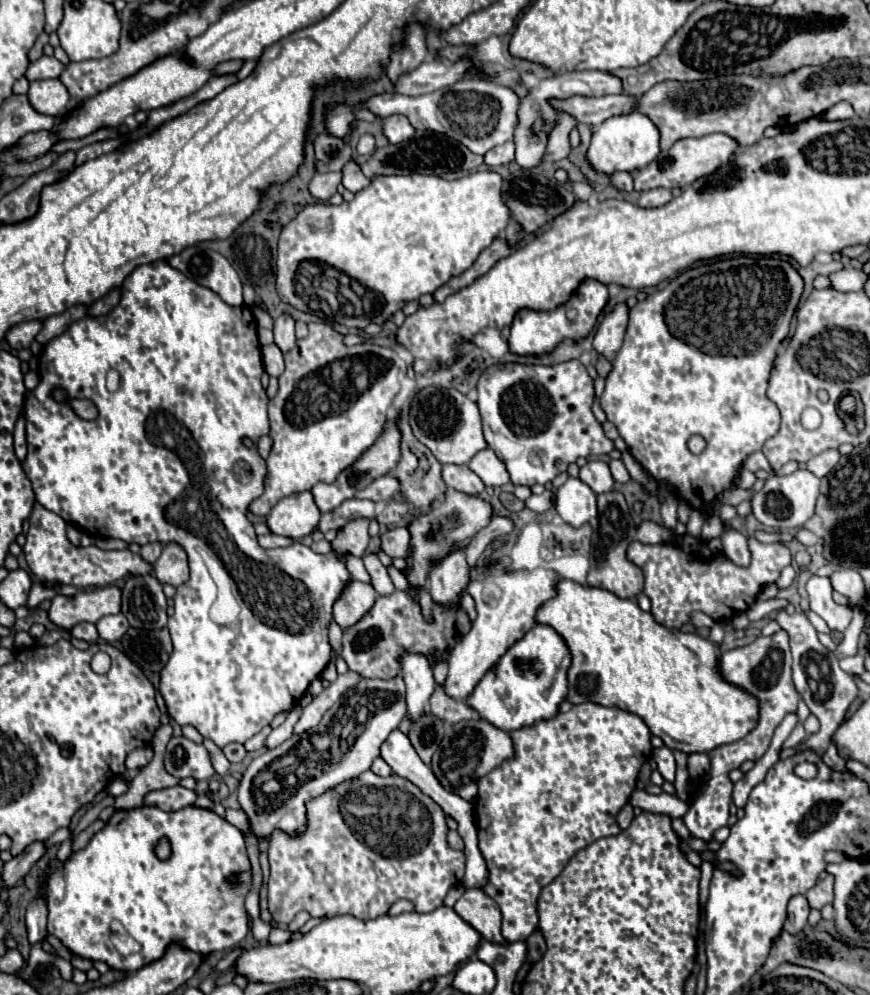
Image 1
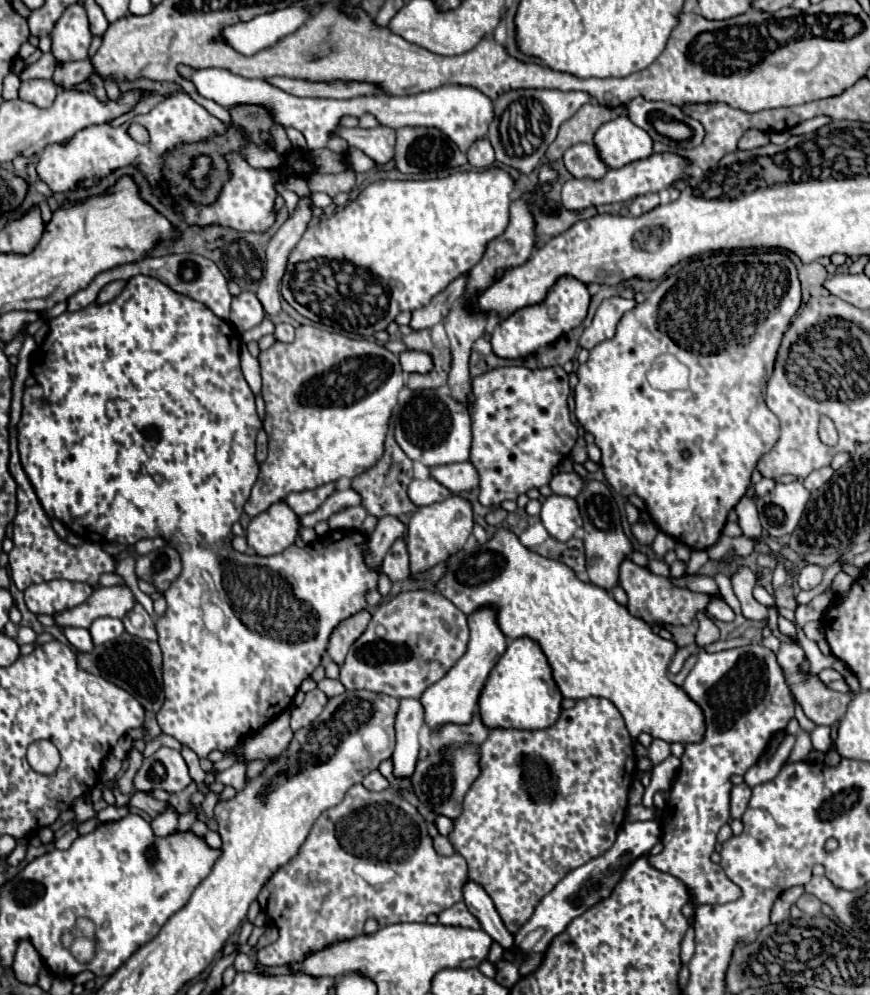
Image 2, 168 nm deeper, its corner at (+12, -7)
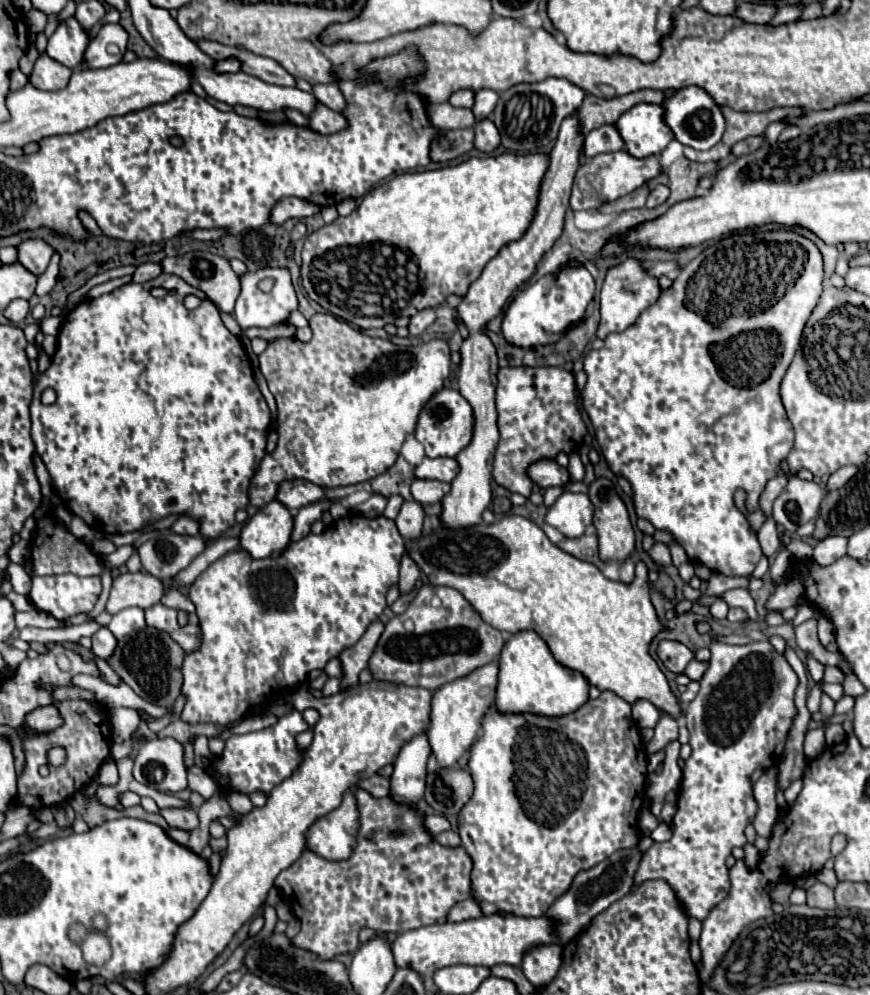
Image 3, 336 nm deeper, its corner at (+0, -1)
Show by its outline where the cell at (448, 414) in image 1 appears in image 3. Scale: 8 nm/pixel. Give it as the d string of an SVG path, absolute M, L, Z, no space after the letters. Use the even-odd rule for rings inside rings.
M444 387L422 407L416 423L416 439L426 447L428 457L456 457L472 441L474 415L470 403L452 387Z

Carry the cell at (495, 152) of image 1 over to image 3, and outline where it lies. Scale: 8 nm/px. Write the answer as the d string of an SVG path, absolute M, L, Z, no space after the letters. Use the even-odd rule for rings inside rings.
M486 119L474 125L476 131L476 139L474 139L474 147L482 153L494 153L500 147L500 133L496 129L496 125Z

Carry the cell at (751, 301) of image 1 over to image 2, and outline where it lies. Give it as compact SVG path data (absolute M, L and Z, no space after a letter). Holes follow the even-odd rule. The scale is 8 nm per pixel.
M726 249L726 251L708 253L708 255L692 259L684 269L680 269L678 273L666 277L654 291L650 291L644 303L640 303L638 307L634 307L632 311L628 311L620 319L614 339L598 343L598 347L594 347L590 351L588 361L576 369L578 385L574 389L574 403L576 403L574 415L576 415L578 423L588 433L594 435L594 443L602 451L600 467L604 471L606 481L622 497L624 495L638 495L646 503L646 509L648 509L654 525L658 527L658 531L666 531L666 535L670 535L678 543L688 545L690 549L706 551L708 547L716 545L716 541L720 539L722 529L726 525L728 513L736 507L736 503L746 495L746 491L750 487L750 479L752 479L752 473L754 473L754 469L758 465L758 459L762 455L766 455L780 437L780 421L766 407L764 393L766 393L766 381L768 381L768 377L770 377L770 373L774 369L774 361L776 361L776 353L778 353L782 335L788 329L790 319L798 311L800 303L802 303L802 293L800 293L798 271L796 271L796 265L790 261L790 257L784 251ZM666 353L674 355L680 363L684 363L690 369L690 387L688 389L684 389L684 391L660 391L660 389L654 389L648 383L646 371L650 369L650 365L652 365L652 361L656 357L666 355ZM682 451L690 451L690 457L684 459Z

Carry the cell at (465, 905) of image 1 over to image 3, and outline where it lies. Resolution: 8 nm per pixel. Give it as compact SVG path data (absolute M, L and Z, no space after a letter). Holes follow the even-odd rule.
M466 899L450 909L448 921L466 921L466 919L476 919L480 915L482 915L482 909L476 903L476 899Z

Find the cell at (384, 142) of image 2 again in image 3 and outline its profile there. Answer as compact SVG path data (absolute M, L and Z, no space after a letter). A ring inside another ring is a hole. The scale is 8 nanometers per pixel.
M318 105L318 109L308 117L310 127L322 135L332 135L348 127L348 121L342 113L328 109L326 105Z

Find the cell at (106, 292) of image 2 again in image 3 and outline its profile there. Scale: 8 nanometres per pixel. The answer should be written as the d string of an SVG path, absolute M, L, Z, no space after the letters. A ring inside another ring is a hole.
M144 263L144 265L136 267L136 271L132 275L132 281L134 283L144 283L144 281L154 279L160 273L162 273L162 269L158 269L158 263Z

